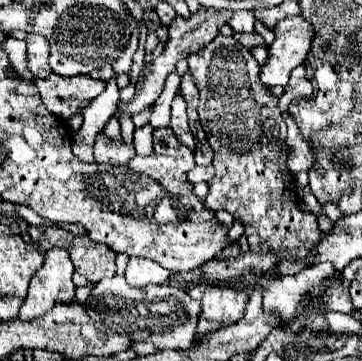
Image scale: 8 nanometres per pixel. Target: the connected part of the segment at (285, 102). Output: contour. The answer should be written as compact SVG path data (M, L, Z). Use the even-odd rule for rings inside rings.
M304 65L296 67L296 69L290 73L290 81L288 81L288 85L284 87L284 93L282 93L282 97L280 97L280 103L278 103L280 111L282 111L282 113L288 111L288 105L290 105L294 99L310 97L312 91L314 91L314 89L312 89L310 79L306 77L306 67L304 67Z

